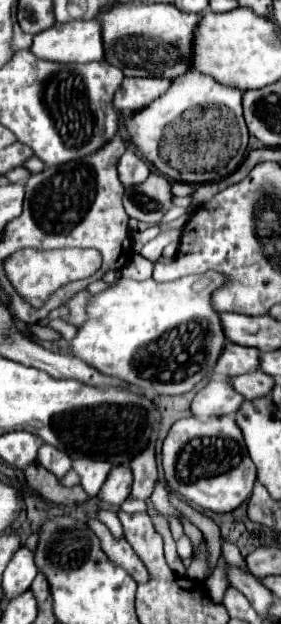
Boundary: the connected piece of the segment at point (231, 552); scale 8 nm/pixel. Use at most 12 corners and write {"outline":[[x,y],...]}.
{"outline":[[223,542],[223,556],[229,566],[245,568],[245,558],[233,544]]}

